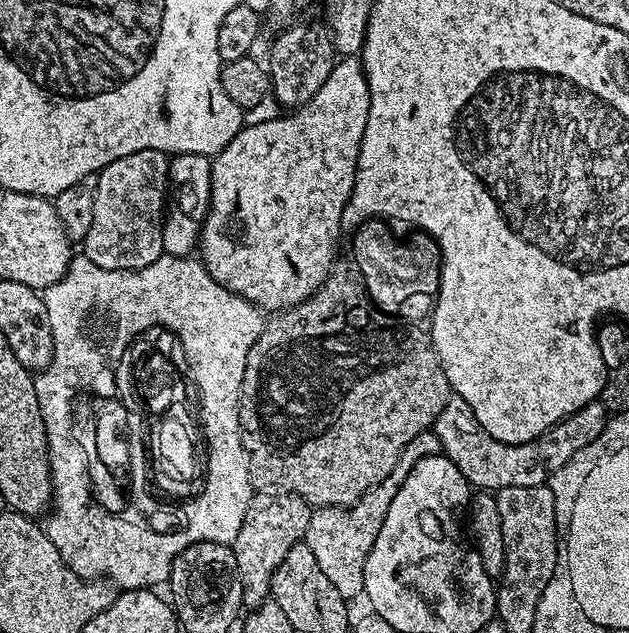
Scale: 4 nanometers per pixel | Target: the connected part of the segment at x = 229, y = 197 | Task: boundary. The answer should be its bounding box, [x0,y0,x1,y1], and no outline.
[198,57,370,313]

